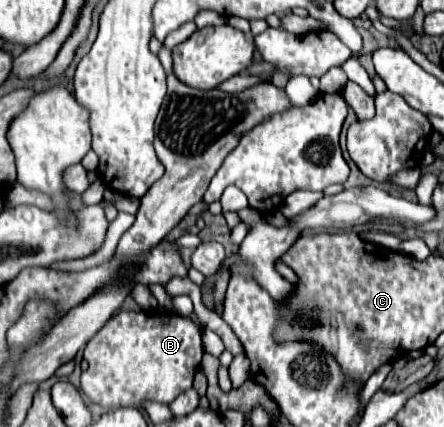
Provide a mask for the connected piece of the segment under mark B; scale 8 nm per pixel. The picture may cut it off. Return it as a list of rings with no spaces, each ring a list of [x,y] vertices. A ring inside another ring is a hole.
[[[123,310],[109,318],[109,322],[97,332],[89,344],[85,346],[85,360],[89,368],[81,374],[81,390],[95,402],[109,410],[113,408],[141,408],[143,400],[155,400],[161,404],[173,402],[181,392],[193,386],[196,372],[200,369],[199,362],[203,356],[201,328],[185,316],[175,312],[131,312]]]

